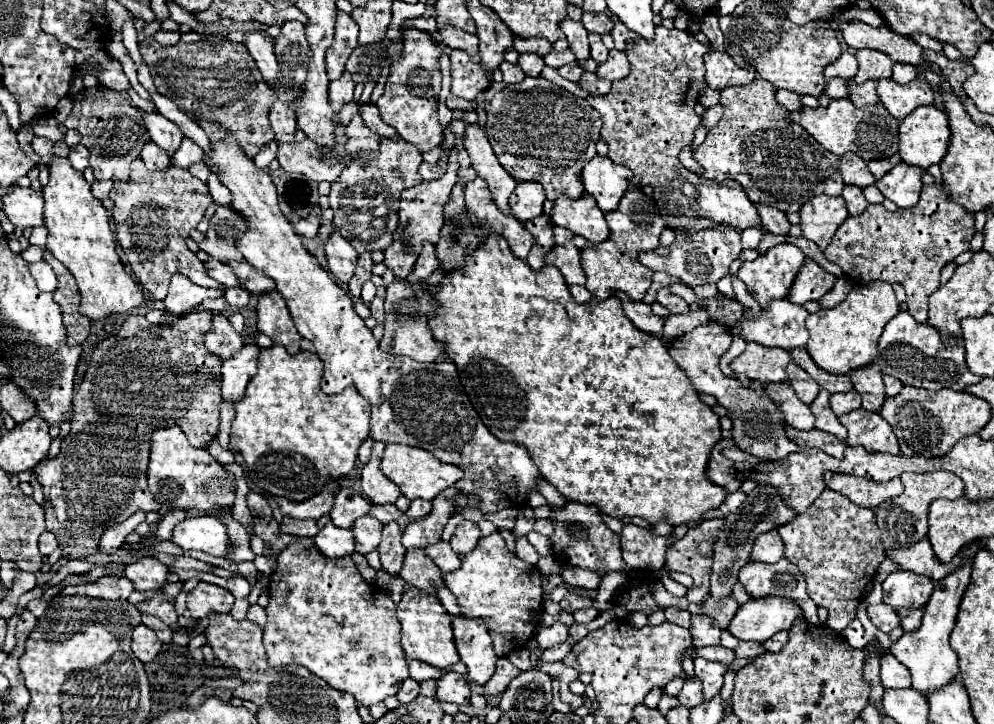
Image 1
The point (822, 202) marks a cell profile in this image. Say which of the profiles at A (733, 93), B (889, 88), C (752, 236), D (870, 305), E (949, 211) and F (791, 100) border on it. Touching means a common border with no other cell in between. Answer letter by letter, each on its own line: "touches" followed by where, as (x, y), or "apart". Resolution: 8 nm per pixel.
A: touches (818, 195)
B: apart
C: apart
D: apart
E: touches (834, 233)
F: apart

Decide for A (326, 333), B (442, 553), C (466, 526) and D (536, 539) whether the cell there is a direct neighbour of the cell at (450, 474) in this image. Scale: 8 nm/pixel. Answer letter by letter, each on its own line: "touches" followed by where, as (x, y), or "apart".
A: touches (433, 455)
B: apart
C: apart
D: apart

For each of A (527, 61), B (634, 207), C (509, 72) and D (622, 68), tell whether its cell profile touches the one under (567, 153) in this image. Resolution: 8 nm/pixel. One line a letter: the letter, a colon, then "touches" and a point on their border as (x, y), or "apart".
A: touches (532, 76)
B: apart
C: touches (517, 82)
D: apart

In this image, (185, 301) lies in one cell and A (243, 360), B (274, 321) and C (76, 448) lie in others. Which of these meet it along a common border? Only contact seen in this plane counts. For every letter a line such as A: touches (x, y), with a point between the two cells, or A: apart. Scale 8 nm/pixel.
A: apart
B: apart
C: touches (188, 312)

